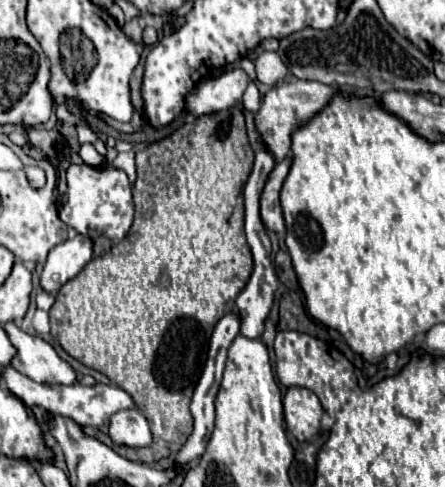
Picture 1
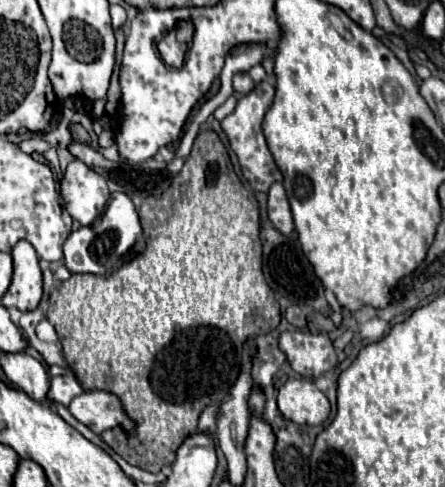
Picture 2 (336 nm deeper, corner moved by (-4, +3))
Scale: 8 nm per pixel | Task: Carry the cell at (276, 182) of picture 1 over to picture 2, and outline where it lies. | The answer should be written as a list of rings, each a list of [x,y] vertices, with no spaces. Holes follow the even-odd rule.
[[[274,182],[268,190],[268,216],[274,224],[274,228],[278,232],[282,232],[284,236],[288,236],[294,230],[292,212],[290,212],[290,204],[282,182]]]

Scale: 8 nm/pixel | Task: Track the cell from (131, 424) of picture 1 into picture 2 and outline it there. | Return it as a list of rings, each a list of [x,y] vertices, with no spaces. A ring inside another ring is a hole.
[[[86,390],[76,396],[68,410],[76,420],[92,428],[96,434],[120,428],[124,434],[134,434],[136,424],[126,414],[120,398],[106,390]]]

